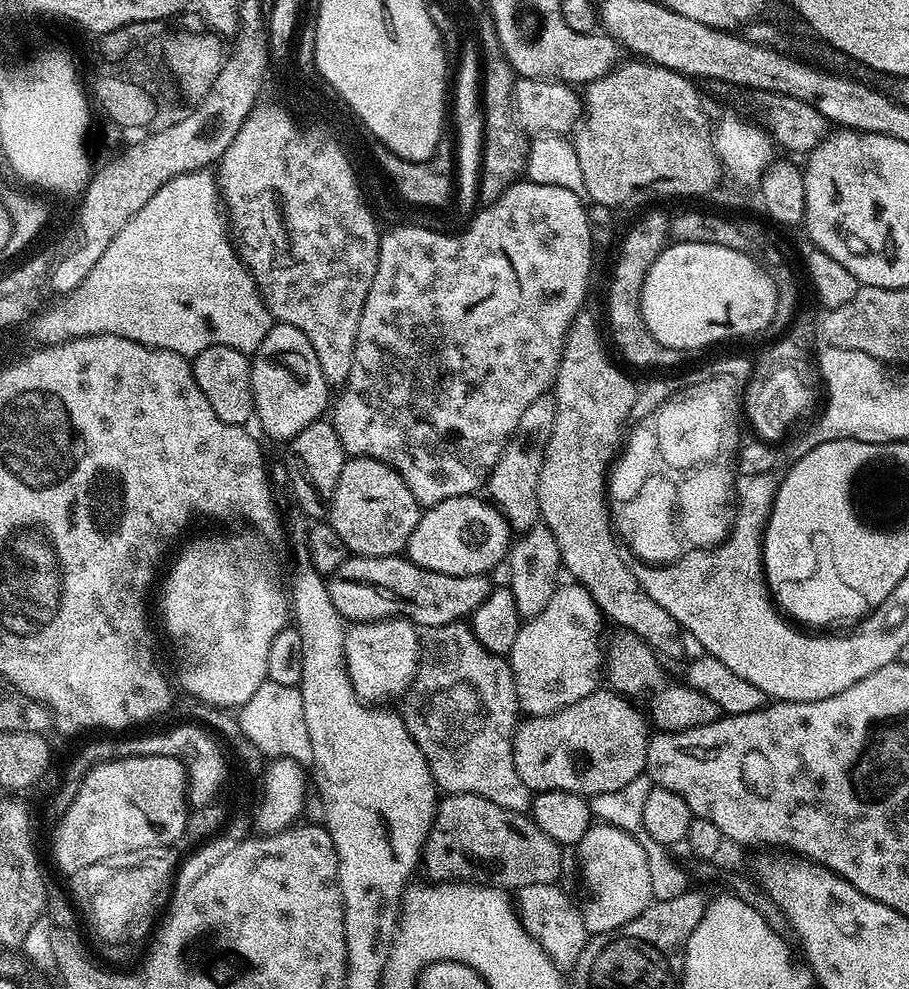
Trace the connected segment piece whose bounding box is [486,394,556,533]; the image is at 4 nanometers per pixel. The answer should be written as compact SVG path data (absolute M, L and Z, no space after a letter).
M545 394L534 398L534 402L530 402L530 406L522 410L522 419L518 421L516 435L502 450L498 462L492 467L492 472L486 481L487 499L499 508L500 513L507 518L509 528L517 533L533 528L540 520L538 478L542 474L544 451L550 442L555 421L555 395Z

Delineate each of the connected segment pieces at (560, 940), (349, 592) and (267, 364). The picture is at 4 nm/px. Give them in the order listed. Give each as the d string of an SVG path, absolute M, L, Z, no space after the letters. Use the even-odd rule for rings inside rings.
M534 883L520 887L514 894L514 906L525 930L539 942L540 948L556 964L556 967L568 970L576 964L590 934L585 928L579 907L574 906L559 888L557 883Z
M349 555L336 572L327 577L330 598L345 621L374 623L392 617L403 617L424 630L441 628L471 617L488 601L493 581L483 576L451 576L420 568L403 555Z
M273 323L251 362L254 416L257 421L260 419L260 428L270 439L292 440L302 434L310 422L321 419L329 411L330 386L322 374L322 366L318 366L318 354L314 354L310 338L306 338L298 326Z

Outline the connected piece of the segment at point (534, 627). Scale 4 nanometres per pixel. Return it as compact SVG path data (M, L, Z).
M561 583L557 587L550 602L546 602L546 610L542 610L542 614L521 623L518 638L514 638L514 646L506 657L512 666L520 711L528 716L548 716L559 708L565 708L586 698L590 693L597 691L602 684L602 673L606 668L606 644L602 639L605 635L606 617L581 584L567 583Z

